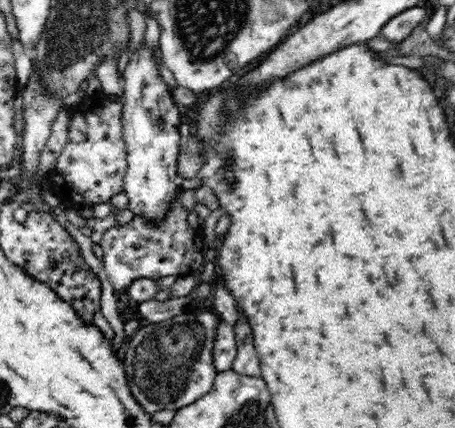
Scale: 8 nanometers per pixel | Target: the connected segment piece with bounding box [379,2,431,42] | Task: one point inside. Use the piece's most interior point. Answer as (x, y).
(399, 27)

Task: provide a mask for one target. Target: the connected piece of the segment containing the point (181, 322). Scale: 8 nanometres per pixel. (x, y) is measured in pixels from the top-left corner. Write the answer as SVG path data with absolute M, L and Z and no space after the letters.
M210 308L196 315L185 312L172 319L140 327L126 339L121 350L122 363L130 392L144 412L176 412L210 392L218 374L213 363L212 350L215 347L220 321L222 320L218 314Z

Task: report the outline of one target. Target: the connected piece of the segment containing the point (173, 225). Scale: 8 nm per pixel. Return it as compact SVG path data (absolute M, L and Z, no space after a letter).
M178 188L177 197L171 204L167 215L157 224L148 223L144 217L134 215L133 219L124 225L115 225L103 232L99 244L103 250L104 267L114 287L116 296L126 293L128 286L138 278L161 279L168 276L182 277L184 275L197 274L205 265L204 257L207 252L205 235L200 228L193 228L188 222L188 212L180 201L180 194L184 189Z

